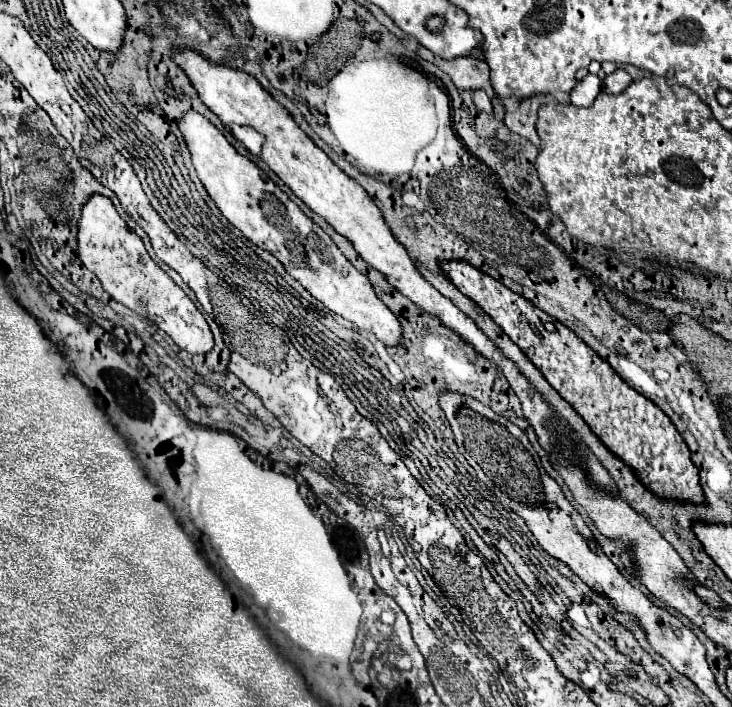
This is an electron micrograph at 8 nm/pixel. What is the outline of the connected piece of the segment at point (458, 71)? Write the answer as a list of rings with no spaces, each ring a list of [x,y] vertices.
[[[420,48],[418,54],[424,60],[436,64],[442,72],[446,72],[452,78],[452,82],[456,84],[456,88],[460,88],[460,90],[484,90],[490,100],[496,98],[496,92],[492,90],[492,84],[490,84],[490,70],[488,70],[488,64],[484,60],[472,58],[472,56],[442,60],[442,58],[436,58],[426,48]]]

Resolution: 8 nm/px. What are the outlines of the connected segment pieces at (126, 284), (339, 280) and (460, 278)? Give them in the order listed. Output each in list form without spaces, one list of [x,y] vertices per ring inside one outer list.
[[[90,194],[88,202],[84,202],[78,222],[78,256],[114,300],[154,322],[182,350],[208,352],[212,348],[212,332],[202,312],[198,312],[184,290],[150,258],[140,236],[128,228],[108,196]]]
[[[188,112],[178,124],[190,148],[198,178],[224,218],[252,244],[274,254],[284,264],[286,272],[328,310],[350,320],[360,330],[370,330],[384,346],[398,348],[402,344],[402,326],[398,318],[376,296],[368,278],[346,260],[332,238],[328,238],[324,230],[268,178],[268,174],[264,174],[252,160],[238,154],[208,118]]]
[[[444,262],[444,274],[448,274],[454,286],[474,300],[510,336],[532,364],[538,366],[550,386],[584,418],[584,422],[588,422],[612,454],[632,466],[634,474],[652,490],[652,494],[676,498],[676,502],[706,504],[698,468],[672,420],[652,400],[630,388],[612,366],[586,346],[568,326],[466,262]]]

